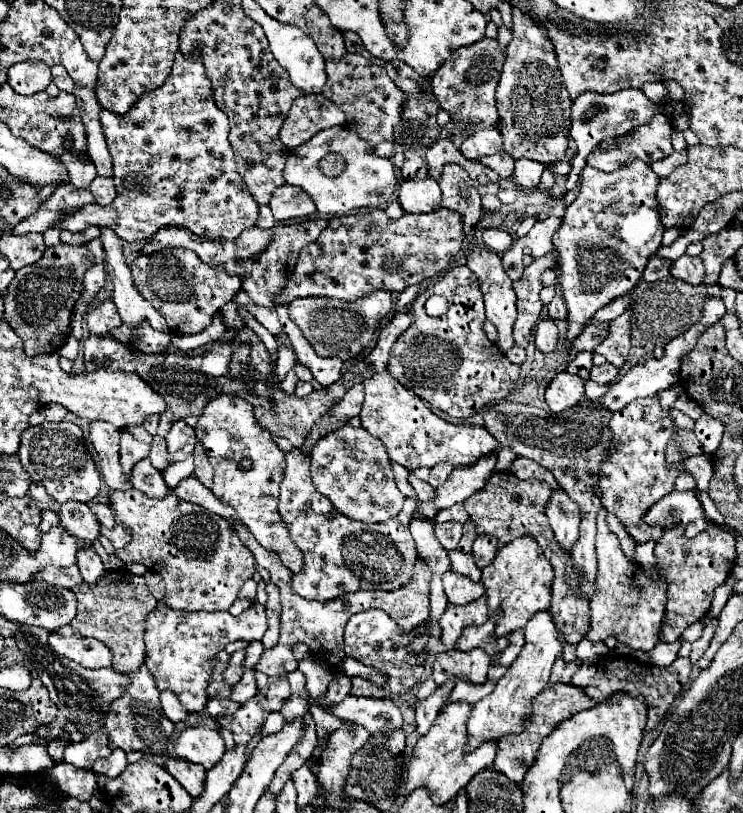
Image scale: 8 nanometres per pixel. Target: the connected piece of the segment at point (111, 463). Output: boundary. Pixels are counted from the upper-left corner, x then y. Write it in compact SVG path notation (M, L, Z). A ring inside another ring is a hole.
M93 421L89 437L99 453L99 471L107 487L125 491L129 479L125 479L119 465L119 429L107 421Z

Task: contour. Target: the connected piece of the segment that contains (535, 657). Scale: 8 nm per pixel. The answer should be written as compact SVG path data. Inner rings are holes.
M541 611L537 613L523 629L525 633L525 645L519 653L519 657L513 661L513 665L507 669L507 673L497 681L493 693L489 693L485 699L477 701L473 705L469 723L467 723L467 731L469 731L469 743L465 747L465 751L473 751L475 747L479 747L485 739L501 739L503 735L509 733L521 733L523 725L521 721L525 717L529 717L531 713L531 699L545 689L551 667L555 663L557 657L563 655L563 637L561 629L557 627L557 623L553 623L553 615L549 615L549 611Z

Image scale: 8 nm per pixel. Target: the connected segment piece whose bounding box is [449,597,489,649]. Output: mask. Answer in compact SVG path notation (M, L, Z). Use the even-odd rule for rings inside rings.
M485 597L467 605L449 603L449 649L455 647L463 627L481 625L487 621L487 617L489 617L489 607L485 603Z

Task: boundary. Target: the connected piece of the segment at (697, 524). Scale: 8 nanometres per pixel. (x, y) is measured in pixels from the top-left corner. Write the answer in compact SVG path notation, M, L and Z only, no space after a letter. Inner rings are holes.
M671 491L645 513L643 521L663 529L683 525L687 537L695 537L709 527L709 519L695 491Z

